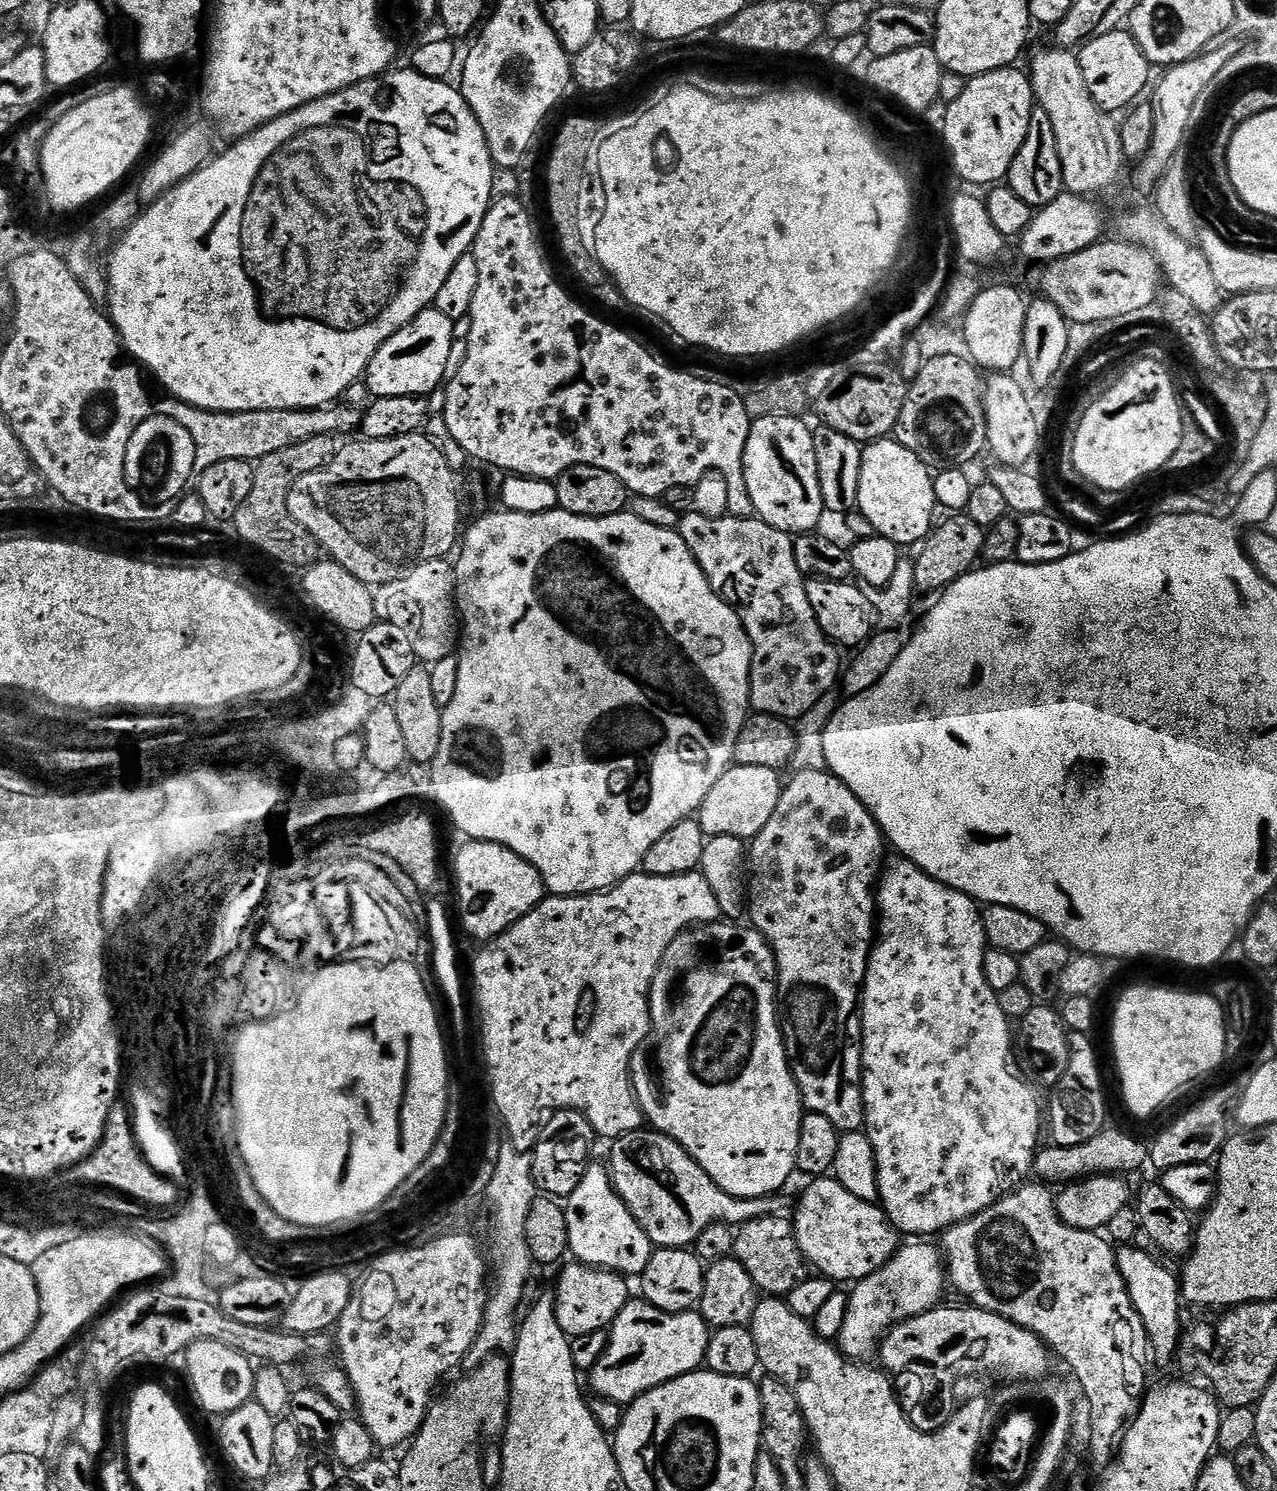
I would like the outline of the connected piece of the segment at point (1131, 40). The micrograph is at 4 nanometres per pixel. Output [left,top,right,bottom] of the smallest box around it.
[1079,30,1149,114]

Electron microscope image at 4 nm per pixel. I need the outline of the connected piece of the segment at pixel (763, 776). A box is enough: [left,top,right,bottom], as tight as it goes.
[698,764,782,842]

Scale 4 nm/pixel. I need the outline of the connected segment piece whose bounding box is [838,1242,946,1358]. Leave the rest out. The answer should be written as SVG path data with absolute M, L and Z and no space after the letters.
M908 1242L908 1245L897 1247L895 1256L887 1260L874 1274L870 1274L864 1280L855 1285L848 1297L848 1309L845 1314L845 1322L838 1337L839 1347L845 1357L868 1358L868 1355L877 1351L881 1340L887 1336L888 1331L895 1324L903 1320L914 1318L923 1312L929 1312L931 1308L937 1307L944 1296L944 1284L946 1288L946 1264L942 1259L942 1252L932 1242Z

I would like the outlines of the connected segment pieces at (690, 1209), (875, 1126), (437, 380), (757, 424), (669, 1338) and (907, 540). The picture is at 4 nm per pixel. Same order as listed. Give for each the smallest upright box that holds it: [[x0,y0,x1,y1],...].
[[606,1132,777,1249],[860,863,1042,1238],[366,306,454,397],[744,416,825,536],[590,1302,710,1406],[856,438,938,546]]

